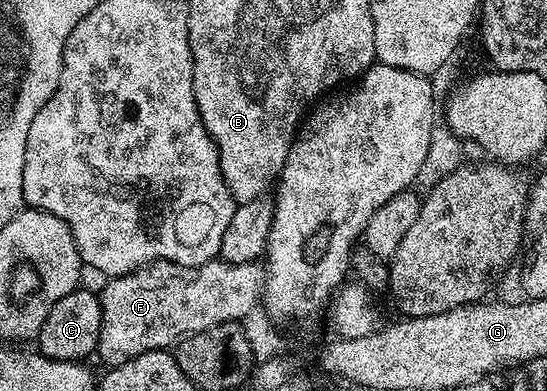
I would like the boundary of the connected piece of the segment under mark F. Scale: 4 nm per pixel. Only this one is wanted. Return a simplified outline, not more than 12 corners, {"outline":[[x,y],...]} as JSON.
{"outline":[[152,261],[106,280],[112,367],[258,308],[263,269]]}

